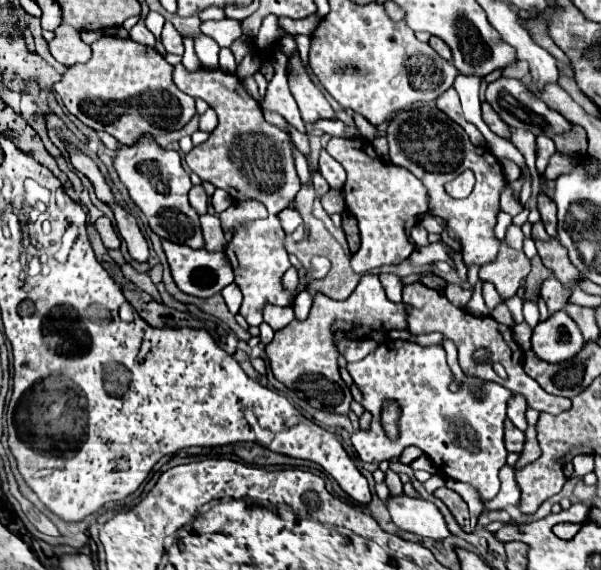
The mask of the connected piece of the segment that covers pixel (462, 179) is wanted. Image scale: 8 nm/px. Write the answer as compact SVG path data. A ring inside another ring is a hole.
M464 170L460 176L456 176L452 182L446 184L446 192L454 198L466 198L474 186L474 172Z

